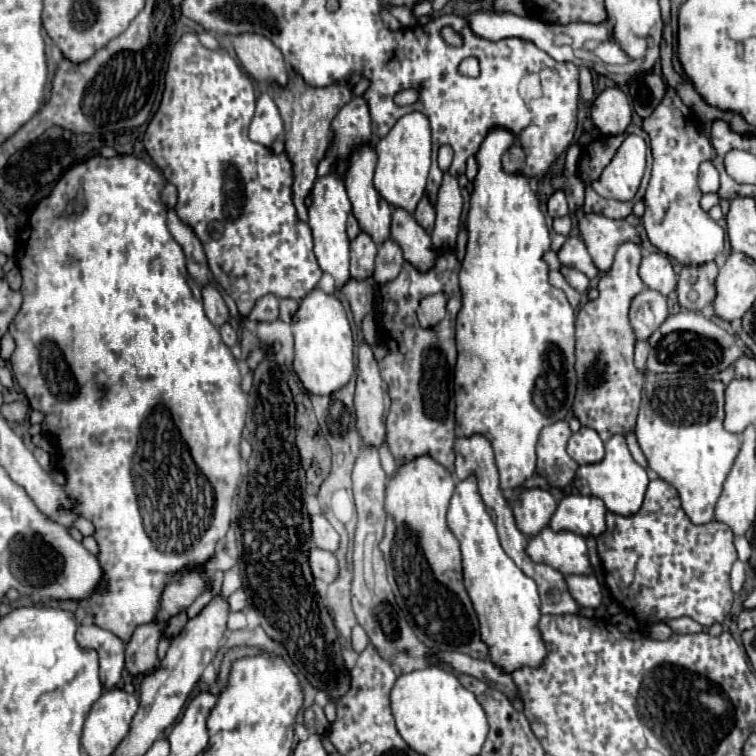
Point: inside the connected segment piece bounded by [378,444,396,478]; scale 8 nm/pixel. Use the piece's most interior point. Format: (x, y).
(385, 457)

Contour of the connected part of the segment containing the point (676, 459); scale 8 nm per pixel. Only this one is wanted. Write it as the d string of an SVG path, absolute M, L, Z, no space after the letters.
M650 378L642 388L642 404L636 424L638 444L648 460L648 468L658 474L658 478L670 482L682 500L682 508L692 524L706 524L714 518L714 506L720 498L722 484L740 452L740 438L724 430L724 384L720 380L702 378L676 378L676 380L656 380Z

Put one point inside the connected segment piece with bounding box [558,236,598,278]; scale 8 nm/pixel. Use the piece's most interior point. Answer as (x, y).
(573, 253)

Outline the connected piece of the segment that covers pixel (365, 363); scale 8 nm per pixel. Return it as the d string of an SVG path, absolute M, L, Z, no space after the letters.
M360 342L358 348L358 380L356 380L356 394L354 394L354 408L356 408L356 430L362 438L364 446L374 446L380 448L386 440L386 414L390 408L390 396L388 396L388 386L380 378L376 358L370 350L368 344Z

